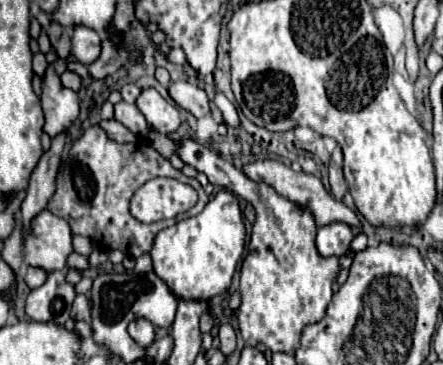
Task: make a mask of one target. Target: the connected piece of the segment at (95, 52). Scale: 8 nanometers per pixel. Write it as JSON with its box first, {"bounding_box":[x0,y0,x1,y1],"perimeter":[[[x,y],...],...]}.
{"bounding_box":[71,26,101,64],"perimeter":[[[75,26],[73,30],[73,38],[71,38],[71,50],[75,54],[75,58],[81,64],[91,64],[99,58],[101,52],[101,36],[87,28],[87,26]]]}

